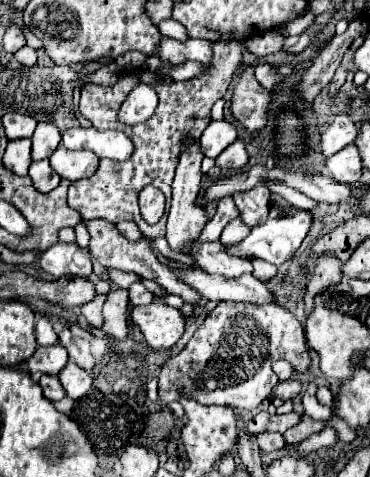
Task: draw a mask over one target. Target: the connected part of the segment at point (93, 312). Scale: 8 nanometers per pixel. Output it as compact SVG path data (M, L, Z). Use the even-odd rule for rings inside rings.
M96 294L96 298L84 306L80 306L80 314L86 318L88 324L92 324L94 328L100 328L102 326L102 304L104 304L106 296L102 294Z

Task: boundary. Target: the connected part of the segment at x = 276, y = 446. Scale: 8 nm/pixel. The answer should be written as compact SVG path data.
M262 432L256 436L256 442L260 446L260 450L264 452L274 452L284 448L284 436L278 432Z

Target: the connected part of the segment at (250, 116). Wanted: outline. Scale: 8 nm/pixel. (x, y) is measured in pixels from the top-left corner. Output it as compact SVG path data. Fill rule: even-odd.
M246 68L232 96L232 112L248 132L260 130L266 124L270 92L254 78L254 68Z

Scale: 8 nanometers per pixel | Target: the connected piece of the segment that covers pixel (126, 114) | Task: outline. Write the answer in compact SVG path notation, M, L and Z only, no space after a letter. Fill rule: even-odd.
M138 84L124 100L118 120L120 120L120 124L128 124L128 126L140 124L154 114L156 104L158 104L158 96L156 96L154 86Z

